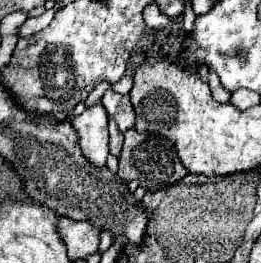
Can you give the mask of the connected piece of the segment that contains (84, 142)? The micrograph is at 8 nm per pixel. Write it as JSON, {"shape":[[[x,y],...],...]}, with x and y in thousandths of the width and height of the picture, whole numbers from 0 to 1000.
{"shape":[[[360,399],[352,414],[330,414],[307,445],[276,460],[291,513],[299,513],[299,559],[314,567],[322,597],[360,635],[406,635],[414,605],[414,437],[391,399]]]}

